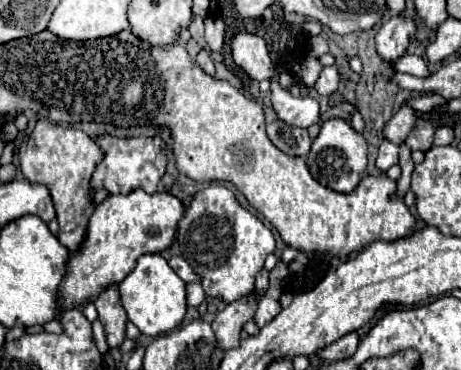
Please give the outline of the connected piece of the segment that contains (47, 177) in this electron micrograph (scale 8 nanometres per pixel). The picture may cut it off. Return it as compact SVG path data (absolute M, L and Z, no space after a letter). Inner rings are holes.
M47 120L37 122L31 136L27 136L19 148L19 164L29 182L45 184L51 190L51 198L55 204L57 220L59 220L59 242L75 254L85 240L87 224L93 214L91 200L91 174L95 166L103 160L103 150L99 144L89 138L85 132L73 126L59 126Z

